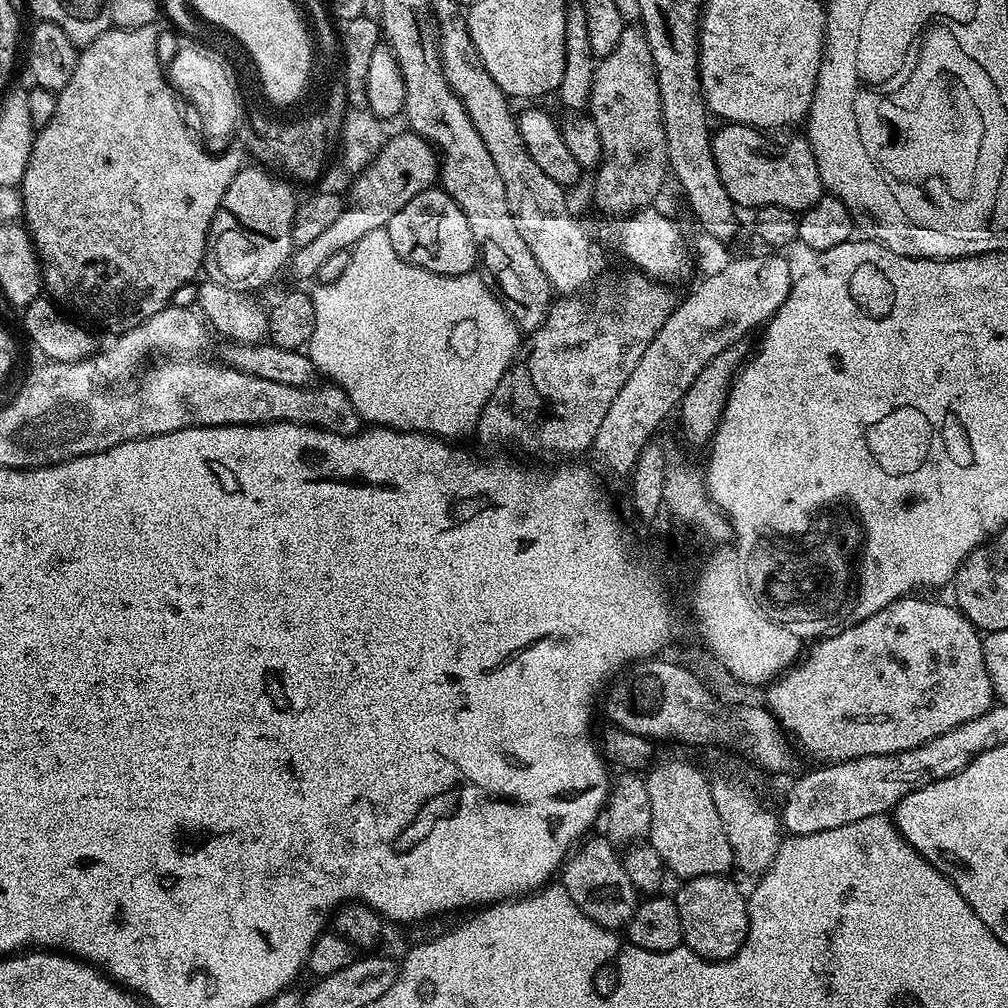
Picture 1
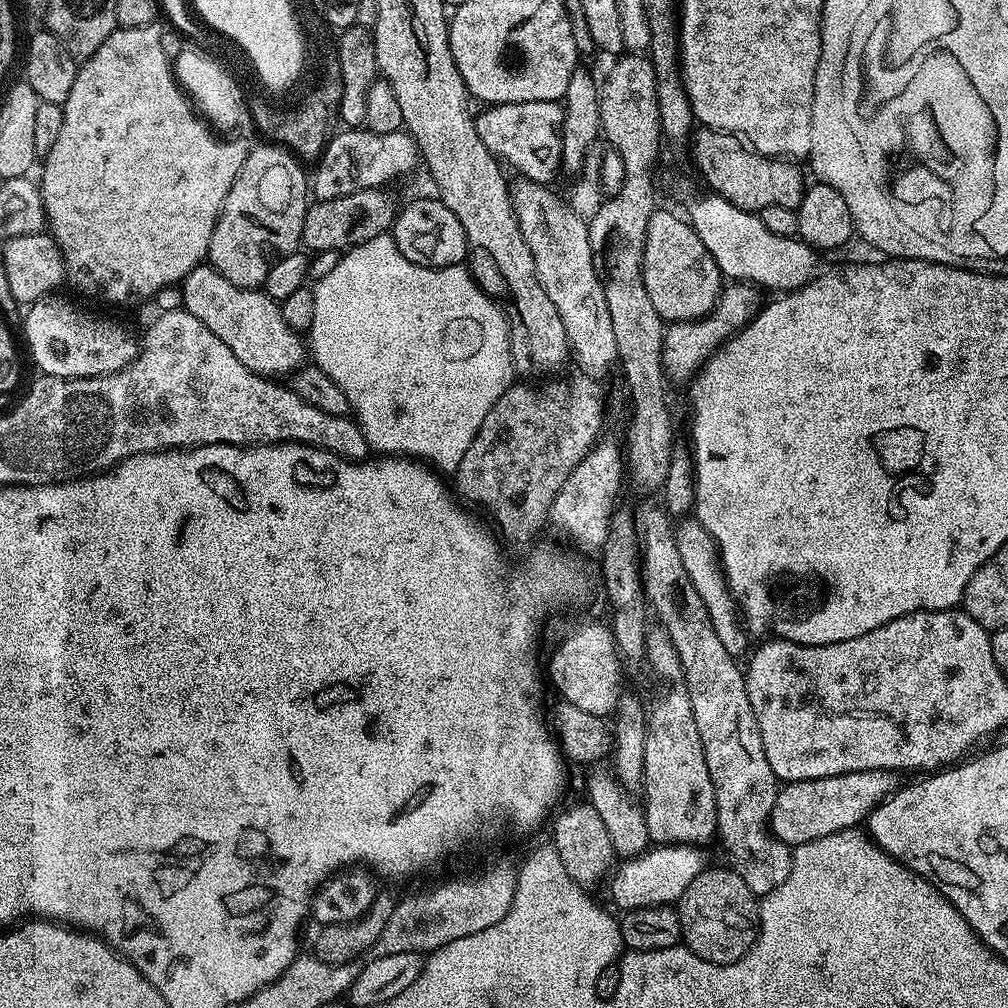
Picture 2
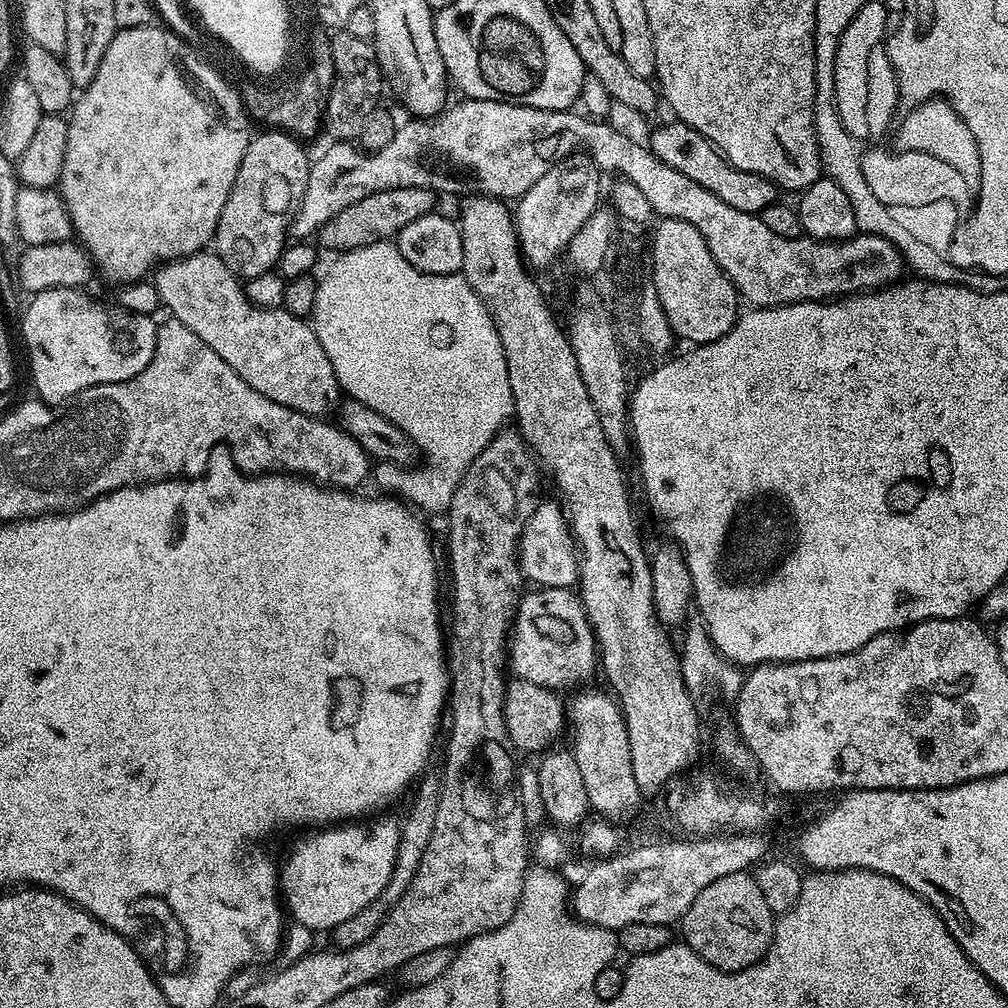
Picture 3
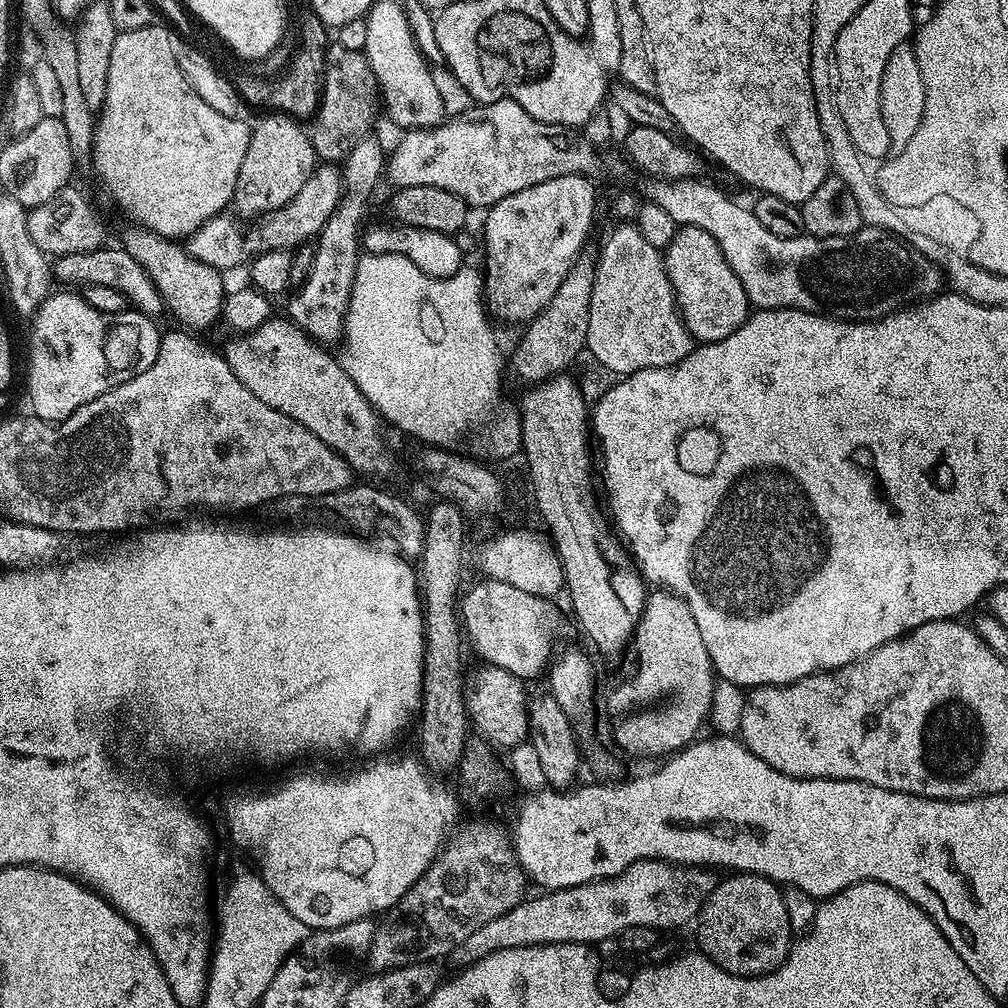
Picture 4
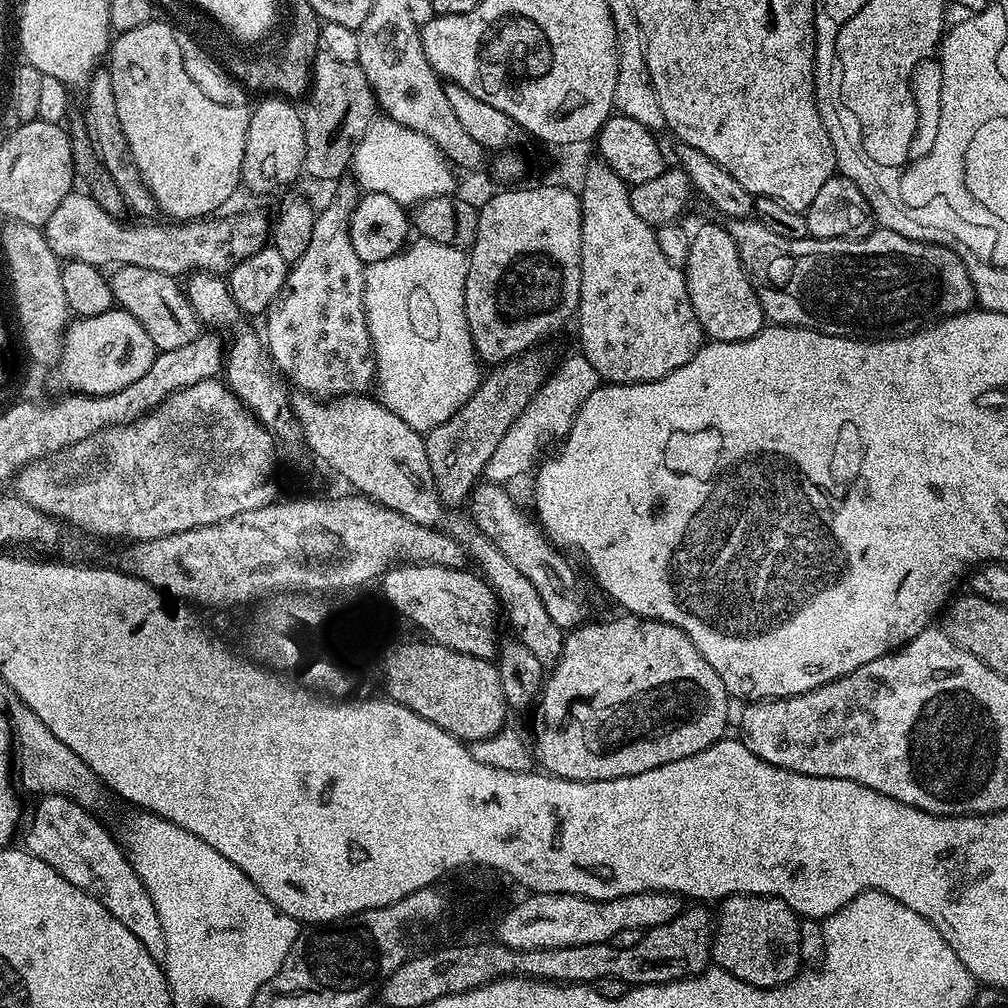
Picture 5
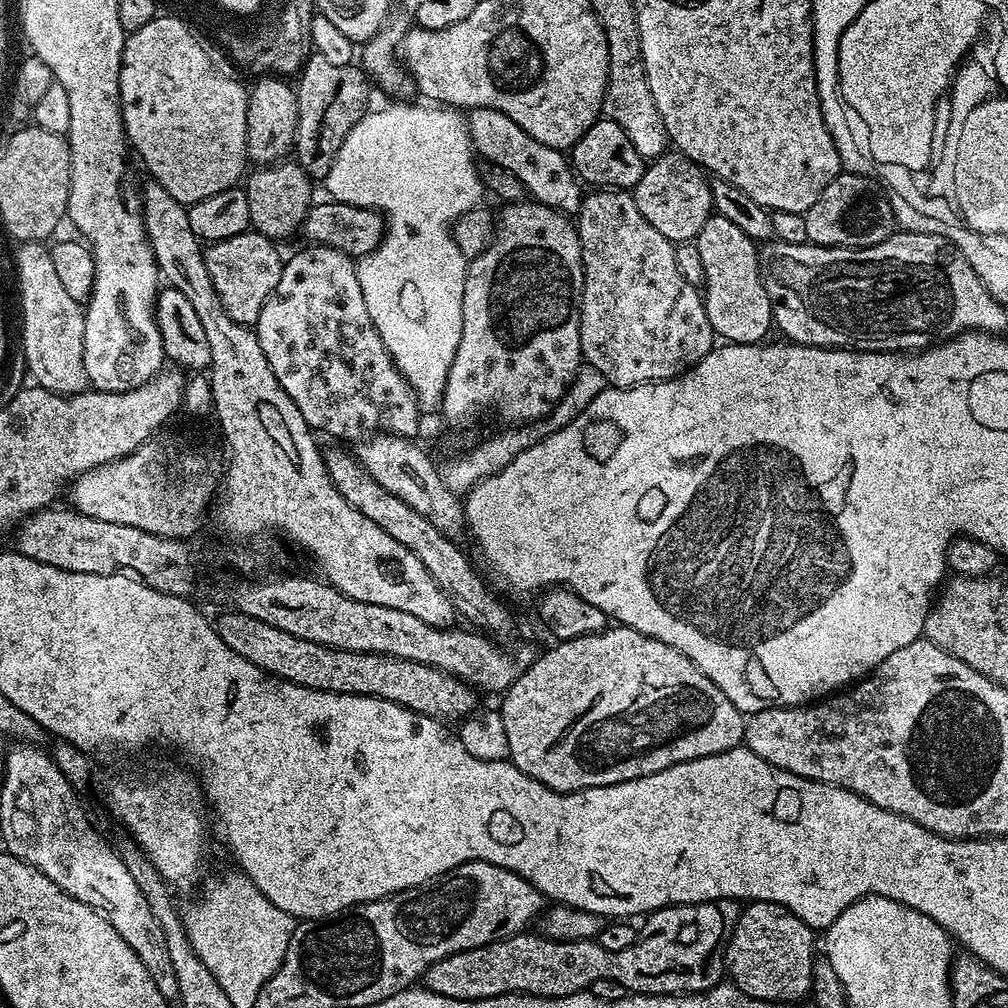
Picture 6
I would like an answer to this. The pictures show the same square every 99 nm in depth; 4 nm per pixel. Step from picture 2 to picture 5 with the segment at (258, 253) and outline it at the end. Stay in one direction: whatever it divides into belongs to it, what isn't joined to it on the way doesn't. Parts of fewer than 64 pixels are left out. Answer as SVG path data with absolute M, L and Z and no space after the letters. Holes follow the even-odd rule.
M264 98L260 105L256 109L251 109L248 118L248 129L246 130L246 150L242 154L242 170L240 171L240 179L242 181L243 187L249 188L252 192L257 192L260 196L268 196L271 192L280 192L283 190L287 184L292 184L295 182L299 176L302 176L304 172L304 155L306 154L306 142L304 141L304 117L302 115L301 109L299 107L295 108L295 103L289 102L284 98Z

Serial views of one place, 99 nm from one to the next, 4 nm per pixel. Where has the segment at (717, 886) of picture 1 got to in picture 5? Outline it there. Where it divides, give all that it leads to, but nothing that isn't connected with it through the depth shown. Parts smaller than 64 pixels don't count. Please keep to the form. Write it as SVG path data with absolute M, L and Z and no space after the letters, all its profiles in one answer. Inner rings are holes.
M726 896L719 901L720 913L715 913L712 929L712 951L710 960L715 967L729 972L734 978L759 988L780 988L798 975L802 968L798 950L800 920L796 911L778 896Z

